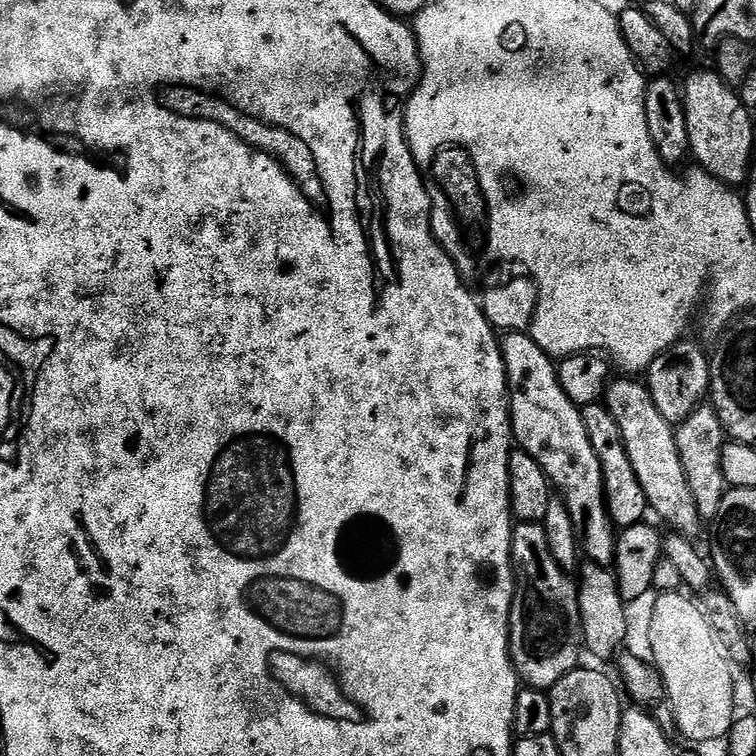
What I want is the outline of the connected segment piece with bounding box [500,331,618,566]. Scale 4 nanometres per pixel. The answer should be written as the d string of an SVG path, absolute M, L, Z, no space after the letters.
M527 331L509 332L500 340L502 358L508 375L508 410L512 414L512 438L519 451L530 454L538 466L546 474L558 496L568 507L573 520L579 551L594 564L611 565L616 558L617 529L608 513L608 503L604 500L604 479L602 466L594 454L594 446L590 446L590 434L586 434L584 413L570 398L566 398L566 390L558 382L557 365L553 357L546 355L542 346L534 342Z

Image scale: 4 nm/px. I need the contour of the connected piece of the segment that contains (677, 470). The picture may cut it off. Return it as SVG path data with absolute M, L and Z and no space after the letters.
M636 378L613 379L606 389L606 406L610 414L614 414L614 422L618 422L618 430L622 430L622 442L626 442L626 454L630 454L630 462L634 466L634 474L638 474L638 482L642 482L642 490L648 499L648 507L657 521L665 520L671 531L678 536L696 538L702 527L698 514L698 506L694 506L694 494L690 494L690 485L686 482L686 470L682 470L682 458L678 458L678 446L674 426L662 418L658 406L654 406L654 398L650 398L647 383Z

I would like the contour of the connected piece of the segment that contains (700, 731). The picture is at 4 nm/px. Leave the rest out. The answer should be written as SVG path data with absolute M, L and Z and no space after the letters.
M683 591L662 592L655 597L656 605L648 620L650 660L664 680L670 715L677 719L679 735L696 744L723 741L734 721L735 688L730 664L714 646L703 607L684 595Z

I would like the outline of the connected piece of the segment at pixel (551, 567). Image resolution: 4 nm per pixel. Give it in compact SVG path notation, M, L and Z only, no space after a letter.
M517 523L515 527L512 529L512 574L516 577L516 593L514 594L514 598L512 599L512 617L510 618L510 622L508 623L508 653L512 655L512 664L516 667L516 675L519 677L521 681L527 687L530 688L542 688L542 689L550 689L556 685L558 682L558 678L562 678L566 674L570 674L570 670L574 670L580 663L580 652L582 656L582 649L584 648L584 631L582 630L582 618L580 617L580 589L578 587L577 581L573 579L569 573L564 572L562 566L558 564L558 562L555 561L554 555L550 552L550 545L547 542L547 536L546 536L546 530L544 529L544 525L541 523L538 524L522 524Z

